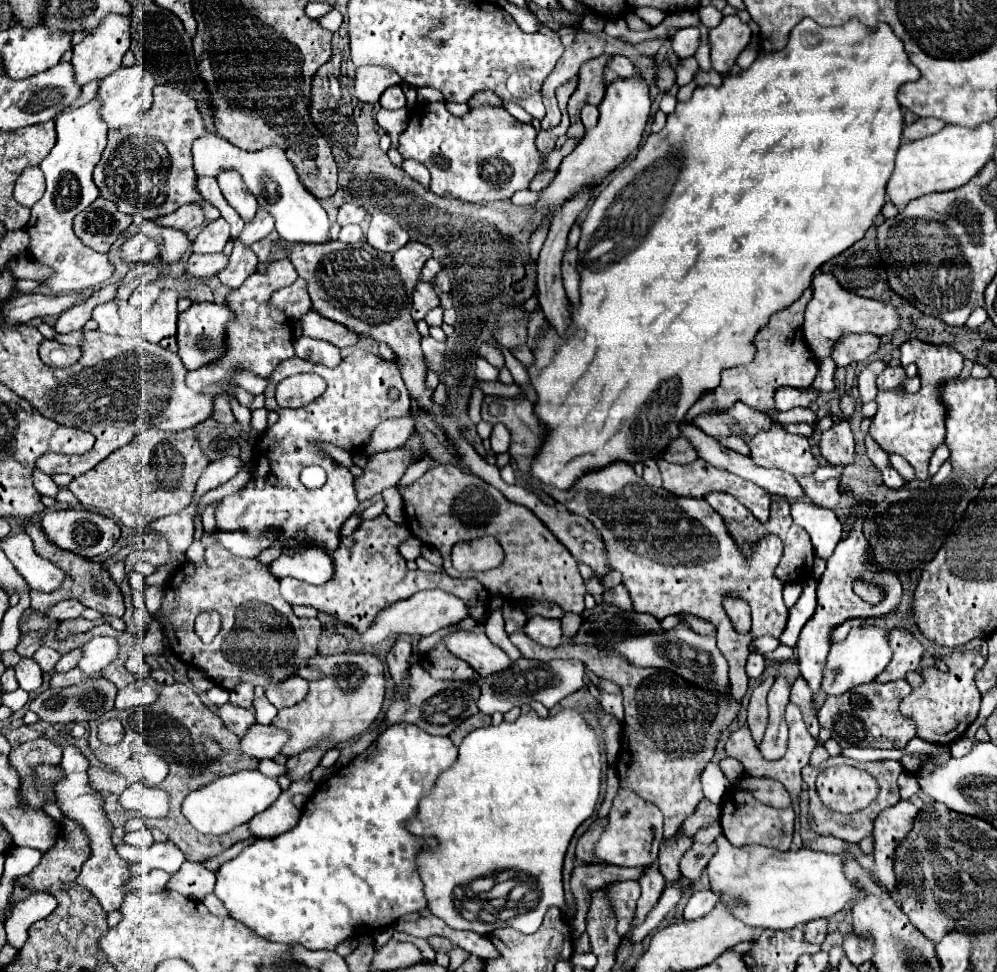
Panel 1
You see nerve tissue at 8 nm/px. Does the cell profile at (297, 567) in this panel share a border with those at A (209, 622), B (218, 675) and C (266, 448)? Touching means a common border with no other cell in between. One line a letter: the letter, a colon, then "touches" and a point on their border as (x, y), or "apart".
A: apart
B: touches (271, 574)
C: touches (306, 547)

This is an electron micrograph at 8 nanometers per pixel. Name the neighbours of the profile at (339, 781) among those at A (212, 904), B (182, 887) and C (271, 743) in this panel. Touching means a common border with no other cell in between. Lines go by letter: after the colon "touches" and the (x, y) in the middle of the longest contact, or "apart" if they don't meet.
A: touches (221, 902)
B: touches (215, 882)
C: apart

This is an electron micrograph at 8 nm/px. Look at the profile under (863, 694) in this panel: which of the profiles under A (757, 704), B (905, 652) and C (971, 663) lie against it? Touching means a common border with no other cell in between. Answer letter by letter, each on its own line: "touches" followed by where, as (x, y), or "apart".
A: apart
B: touches (890, 681)
C: touches (904, 715)

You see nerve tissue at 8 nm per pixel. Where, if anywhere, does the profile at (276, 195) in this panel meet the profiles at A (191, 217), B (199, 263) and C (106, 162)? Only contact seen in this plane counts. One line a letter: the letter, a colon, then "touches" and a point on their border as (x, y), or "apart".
A: apart
B: apart
C: touches (192, 155)

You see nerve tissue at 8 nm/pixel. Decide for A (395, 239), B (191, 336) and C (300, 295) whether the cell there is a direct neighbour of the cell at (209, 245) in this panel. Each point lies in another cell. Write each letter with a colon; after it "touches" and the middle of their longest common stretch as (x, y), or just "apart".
A: apart
B: apart
C: apart

